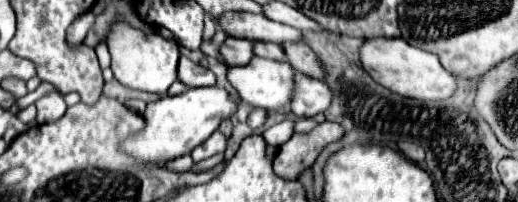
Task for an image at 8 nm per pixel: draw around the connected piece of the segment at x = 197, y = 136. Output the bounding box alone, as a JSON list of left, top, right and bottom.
[123,86,237,166]

